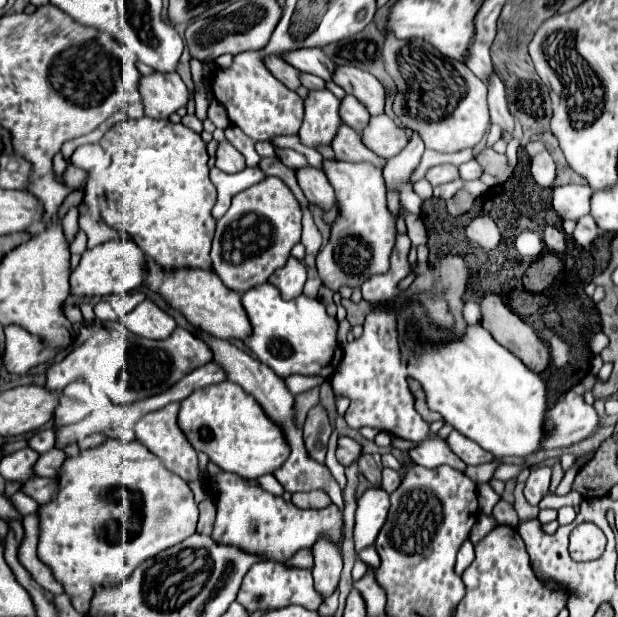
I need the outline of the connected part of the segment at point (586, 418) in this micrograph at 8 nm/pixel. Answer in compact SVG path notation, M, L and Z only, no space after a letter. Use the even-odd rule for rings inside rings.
M573 390L559 396L557 404L551 408L551 418L551 424L555 424L555 436L547 440L547 450L577 444L601 428L597 410Z

